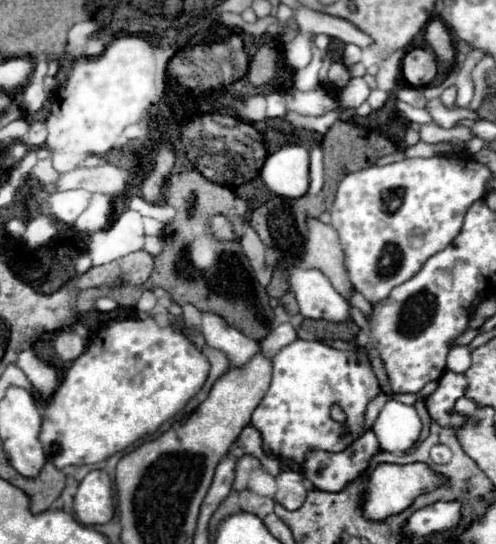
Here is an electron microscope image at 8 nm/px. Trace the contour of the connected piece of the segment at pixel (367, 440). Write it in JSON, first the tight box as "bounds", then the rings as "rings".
{"bounds":[301,431,379,491],"rings":[[[373,431],[355,439],[345,451],[309,451],[301,463],[305,481],[323,491],[341,491],[347,481],[359,477],[371,457],[379,451],[379,441]]]}

